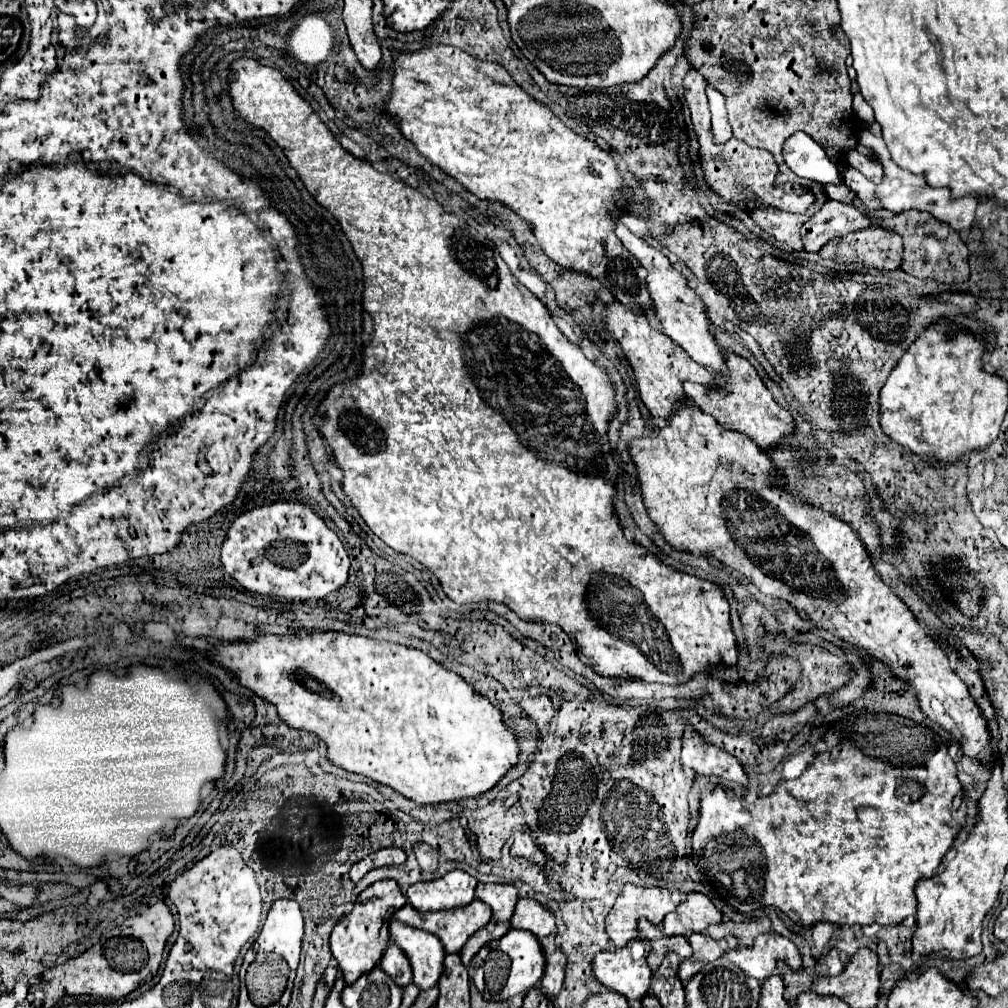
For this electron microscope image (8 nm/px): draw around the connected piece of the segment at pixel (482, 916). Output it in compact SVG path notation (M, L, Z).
M474 899L466 907L458 907L454 911L436 911L436 913L414 911L414 907L406 903L402 909L396 911L394 917L406 925L438 935L440 941L444 943L446 953L458 953L478 929L488 925L492 909L480 899Z

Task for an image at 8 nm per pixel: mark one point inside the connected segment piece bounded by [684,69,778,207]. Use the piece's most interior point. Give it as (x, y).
(736, 171)

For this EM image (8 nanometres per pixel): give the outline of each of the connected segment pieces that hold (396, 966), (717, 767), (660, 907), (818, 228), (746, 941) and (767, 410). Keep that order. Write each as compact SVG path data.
M390 945L390 947L386 949L386 953L384 953L382 959L380 959L380 967L382 967L400 987L406 987L406 985L412 981L410 961L406 961L404 951L400 951L398 945Z
M692 727L686 729L686 735L682 741L684 741L682 765L692 769L696 775L706 775L706 777L716 775L716 777L734 781L742 787L748 785L748 779L746 779L742 765L726 751L706 743L698 733L694 733Z
M628 883L606 917L606 931L616 947L626 947L628 941L638 939L640 919L660 925L674 909L676 905L664 887L636 887Z
M828 201L824 207L814 213L808 223L802 227L802 241L804 249L810 253L818 253L822 249L822 243L828 243L828 237L840 237L851 232L858 231L858 227L866 227L866 219L862 213L858 213L854 207L848 207L838 201Z
M766 919L766 923L734 923L734 921L728 921L728 923L722 923L720 925L720 931L722 931L722 935L728 935L728 933L732 933L738 941L740 941L740 945L744 945L744 947L748 947L748 945L752 945L754 943L754 939L756 939L756 935L760 935L760 933L770 933L772 929L770 929L770 921Z
M728 355L726 363L730 367L730 373L728 373L728 377L722 379L726 383L718 383L718 391L704 387L704 385L694 385L694 383L684 383L684 391L688 393L690 401L696 407L700 407L704 413L712 415L722 427L748 435L764 453L768 453L784 437L794 433L792 413L788 409L780 407L772 399L772 393L766 389L760 375L756 373L756 369L744 357Z

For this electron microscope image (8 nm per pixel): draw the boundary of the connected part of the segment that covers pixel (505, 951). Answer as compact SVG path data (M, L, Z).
M510 929L502 939L496 939L494 943L486 943L474 955L468 975L476 983L476 987L482 991L484 999L490 1001L508 1001L518 993L526 993L534 989L544 975L546 959L542 945L538 945L538 939L530 931L520 931L520 929Z

